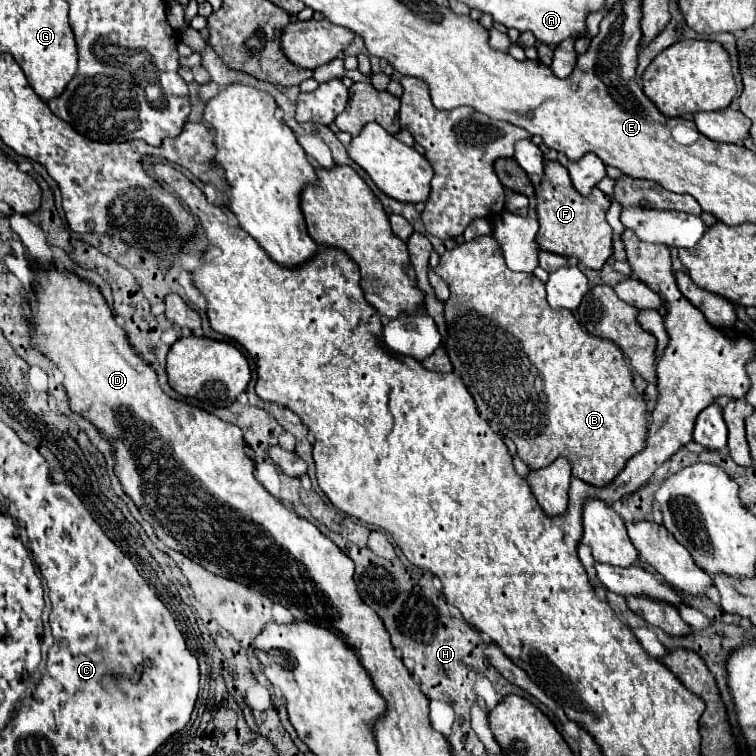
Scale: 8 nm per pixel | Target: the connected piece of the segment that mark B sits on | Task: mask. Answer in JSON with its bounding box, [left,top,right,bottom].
[435,236,647,486]

